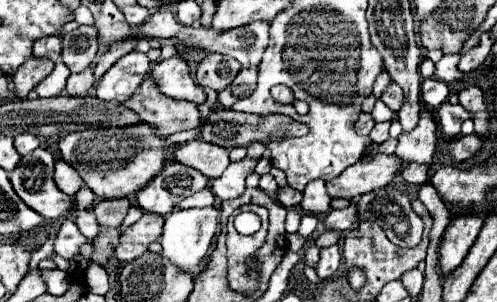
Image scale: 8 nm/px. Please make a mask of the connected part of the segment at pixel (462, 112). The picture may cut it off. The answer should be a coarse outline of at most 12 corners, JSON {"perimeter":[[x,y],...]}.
{"perimeter":[[442,103],[442,137],[446,141],[460,137],[462,121],[472,113],[462,105]]}

